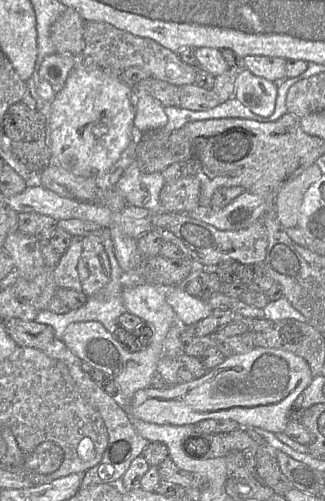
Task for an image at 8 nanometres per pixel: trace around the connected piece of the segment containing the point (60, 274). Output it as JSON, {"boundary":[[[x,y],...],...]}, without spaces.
{"boundary":[[[73,236],[68,249],[61,255],[58,265],[53,269],[53,276],[58,288],[82,291],[78,275],[78,261],[83,249],[84,236]]]}

